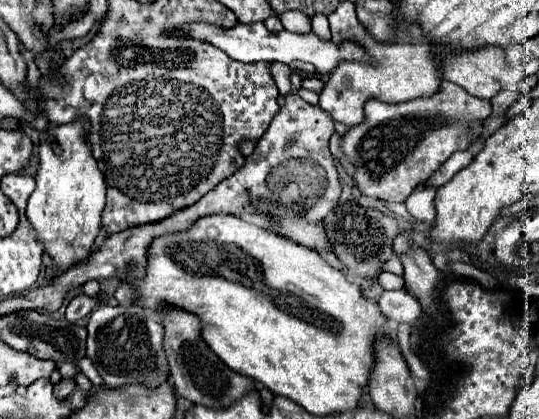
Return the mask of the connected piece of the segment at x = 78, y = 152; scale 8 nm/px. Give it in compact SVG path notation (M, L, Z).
M71 122L49 126L49 138L61 146L61 154L53 154L53 146L39 138L39 168L35 174L35 190L27 202L27 218L33 224L47 254L65 272L73 264L85 260L93 252L95 236L101 228L101 210L105 204L105 182L97 160L85 142L89 122Z

